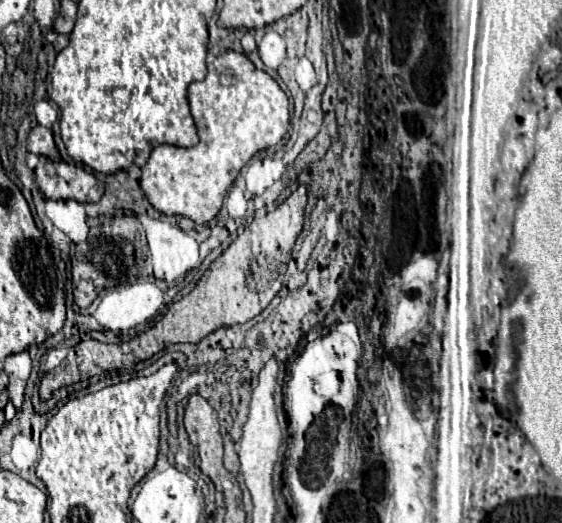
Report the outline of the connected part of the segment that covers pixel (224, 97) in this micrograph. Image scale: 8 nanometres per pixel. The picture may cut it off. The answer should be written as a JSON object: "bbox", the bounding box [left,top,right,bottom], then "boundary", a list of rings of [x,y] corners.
{"bbox":[141,50,289,224],"boundary":[[[233,50],[219,54],[211,64],[205,80],[189,86],[191,115],[199,132],[199,144],[193,148],[157,146],[147,164],[141,168],[141,188],[155,210],[163,214],[179,214],[191,218],[195,224],[207,224],[221,210],[227,188],[237,178],[239,170],[261,150],[275,146],[283,140],[289,128],[289,100],[279,84],[263,70],[257,70],[245,54]]]}

